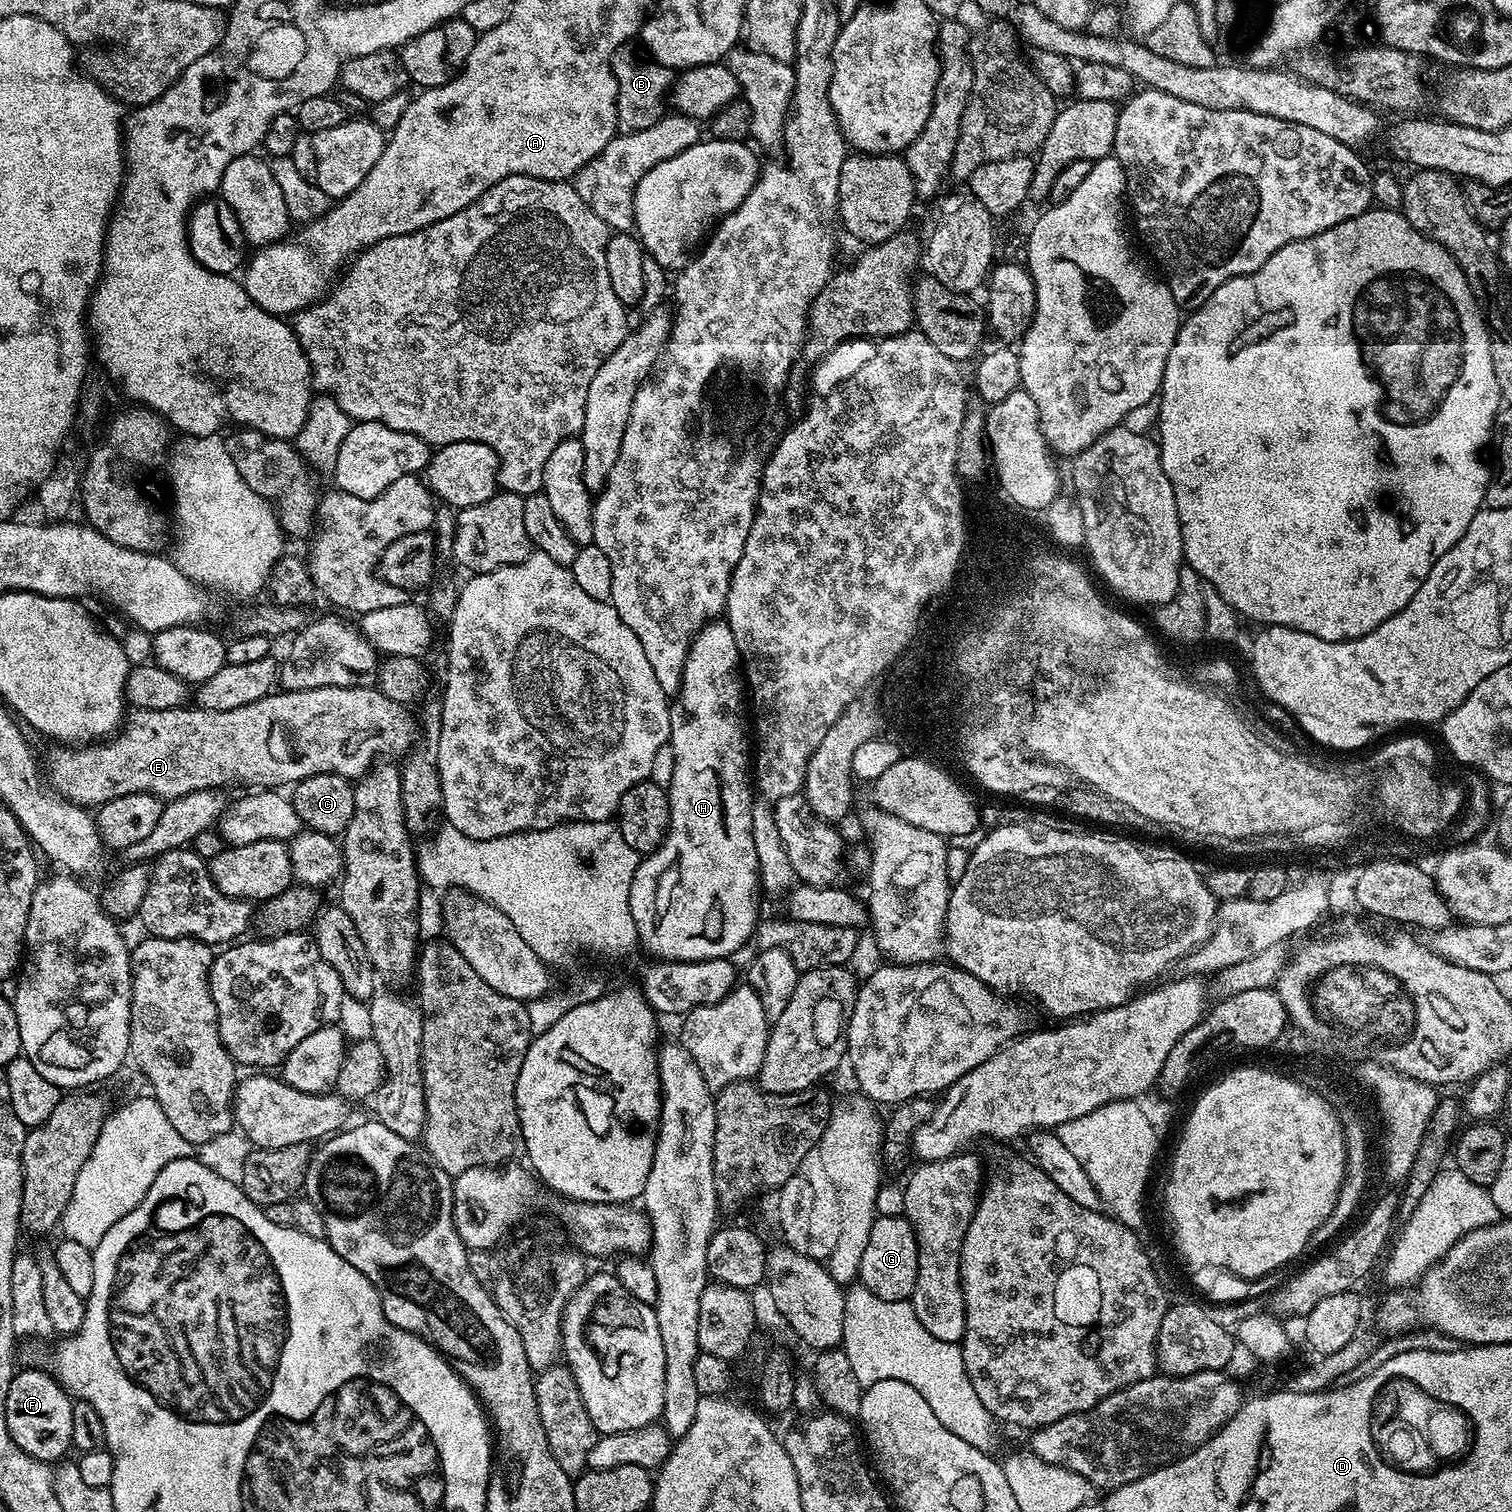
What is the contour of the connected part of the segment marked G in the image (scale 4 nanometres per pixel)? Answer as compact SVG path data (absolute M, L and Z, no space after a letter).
M903 1214L877 1215L874 1226L870 1226L870 1242L866 1242L866 1250L862 1253L859 1283L866 1285L883 1300L908 1300L917 1278L918 1242L908 1217Z

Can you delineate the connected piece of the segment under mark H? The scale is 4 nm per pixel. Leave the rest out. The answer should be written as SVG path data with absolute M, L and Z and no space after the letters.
M727 622L705 624L698 635L692 639L688 657L684 663L684 673L680 675L680 691L675 697L672 709L672 734L670 743L674 750L674 778L668 785L668 805L670 806L670 824L668 834L653 852L641 859L632 879L632 917L636 923L636 935L639 947L645 948L657 961L664 962L669 958L682 962L698 962L699 960L722 960L731 957L747 940L753 939L758 927L760 912L760 853L754 850L754 834L752 833L752 805L754 803L754 756L750 751L750 720L744 717L746 712L746 680L742 675L742 661L738 642L734 642L734 634L730 634Z

